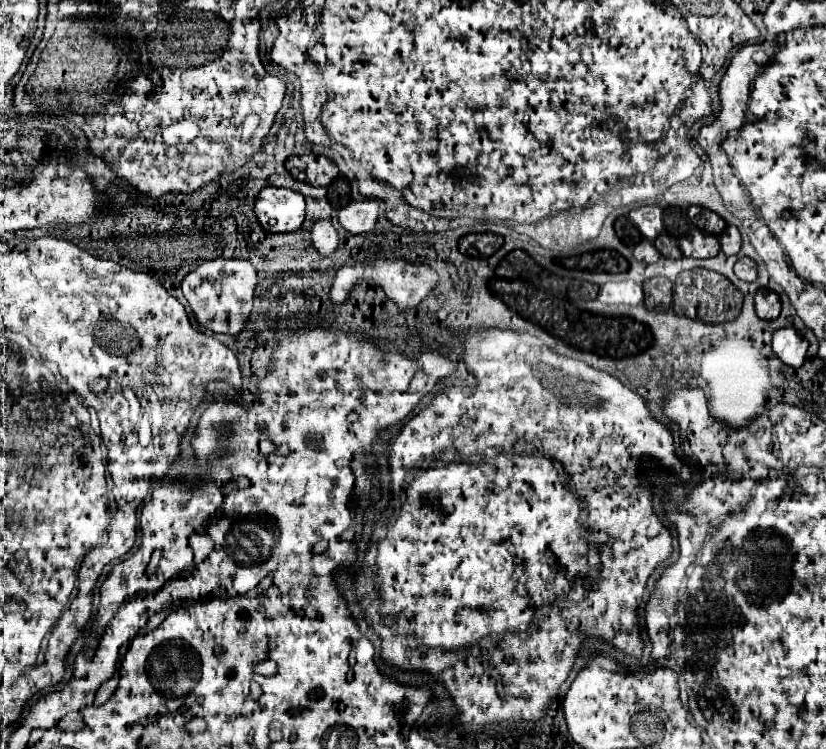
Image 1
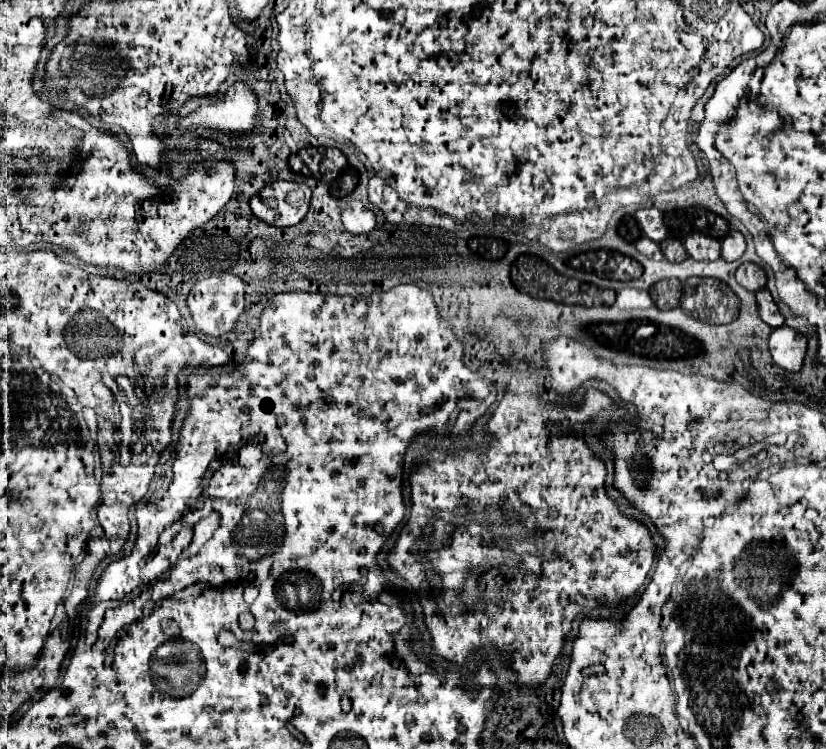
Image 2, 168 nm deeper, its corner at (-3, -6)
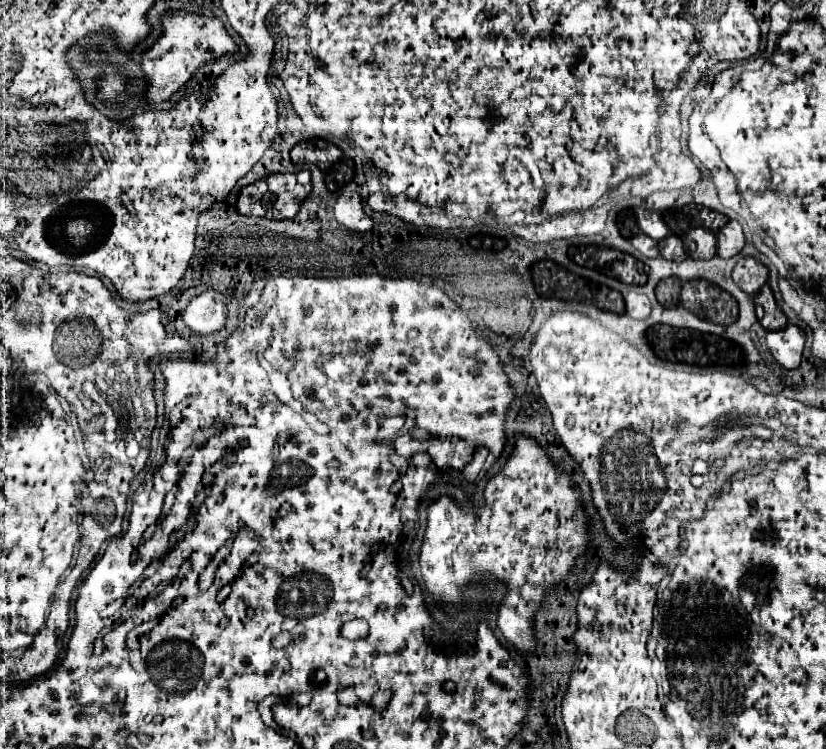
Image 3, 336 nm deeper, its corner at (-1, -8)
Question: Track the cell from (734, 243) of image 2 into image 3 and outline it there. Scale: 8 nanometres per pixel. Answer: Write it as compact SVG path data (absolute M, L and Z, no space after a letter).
M730 221L724 229L718 231L716 247L718 247L718 257L722 259L732 259L740 255L740 251L744 249L744 233L738 221Z

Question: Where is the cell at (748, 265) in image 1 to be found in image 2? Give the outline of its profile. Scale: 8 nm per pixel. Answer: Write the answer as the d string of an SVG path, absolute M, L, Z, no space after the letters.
M742 263L736 271L736 281L744 287L744 289L752 289L758 291L766 285L766 271L762 267L758 267L756 263Z

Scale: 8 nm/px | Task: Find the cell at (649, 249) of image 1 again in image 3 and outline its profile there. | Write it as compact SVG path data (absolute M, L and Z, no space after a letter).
M636 235L632 239L632 245L646 257L658 257L660 251L658 251L658 243L654 239L650 239L648 235Z

